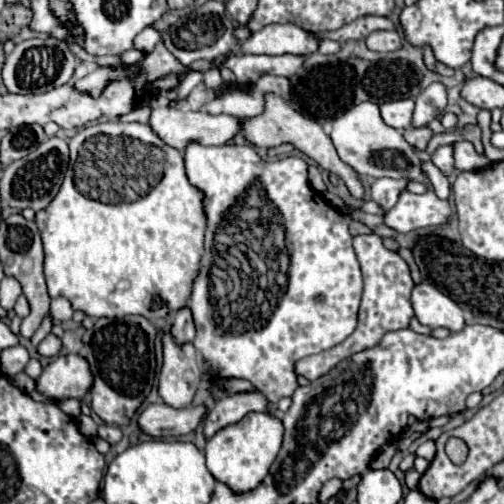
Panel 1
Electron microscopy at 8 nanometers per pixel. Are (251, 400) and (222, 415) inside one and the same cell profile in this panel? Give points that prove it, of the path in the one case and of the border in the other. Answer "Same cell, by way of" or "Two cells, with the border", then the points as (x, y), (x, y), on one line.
Same cell, by way of (226, 417)

